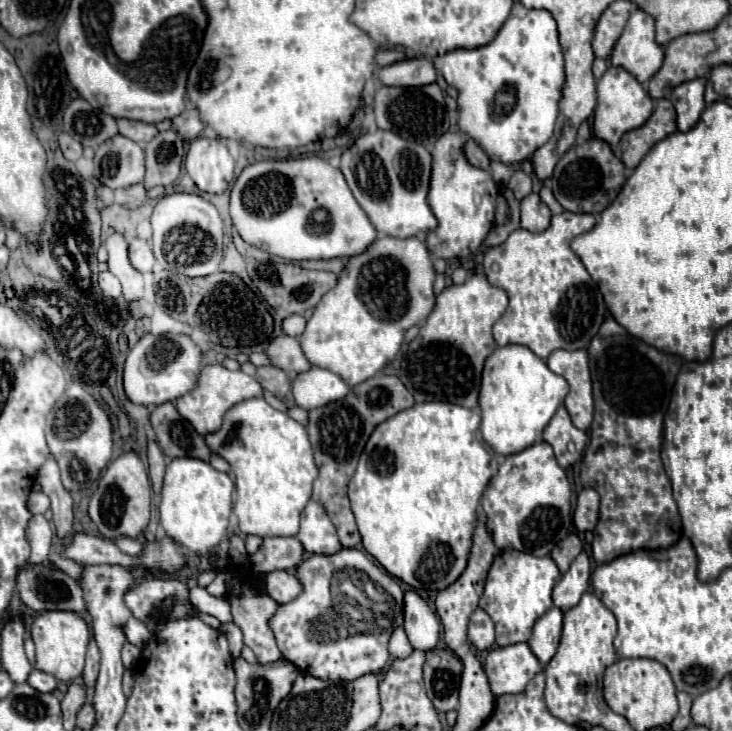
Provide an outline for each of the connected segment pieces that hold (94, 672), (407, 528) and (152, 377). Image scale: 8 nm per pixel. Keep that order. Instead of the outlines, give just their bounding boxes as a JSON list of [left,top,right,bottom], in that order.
[[84,641,100,689],[348,401,498,591],[124,335,204,407]]

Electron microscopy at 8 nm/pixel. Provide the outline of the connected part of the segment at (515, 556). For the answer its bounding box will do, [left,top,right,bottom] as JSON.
[480,549,560,645]

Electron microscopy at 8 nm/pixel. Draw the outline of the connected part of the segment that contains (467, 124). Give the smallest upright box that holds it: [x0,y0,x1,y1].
[438,9,566,163]

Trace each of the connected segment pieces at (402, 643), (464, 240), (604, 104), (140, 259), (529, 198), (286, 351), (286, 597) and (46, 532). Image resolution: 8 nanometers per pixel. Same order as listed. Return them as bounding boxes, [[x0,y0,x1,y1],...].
[[390,627,412,659],[428,131,498,259],[592,67,654,145],[130,239,156,273],[520,193,552,231],[266,335,312,375],[266,571,302,603],[28,515,54,565]]

